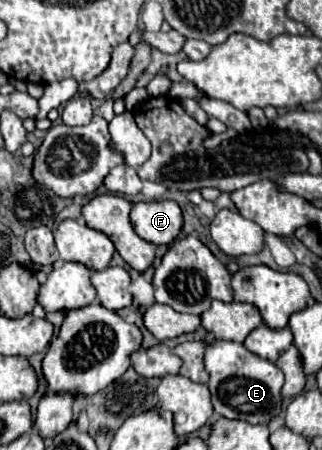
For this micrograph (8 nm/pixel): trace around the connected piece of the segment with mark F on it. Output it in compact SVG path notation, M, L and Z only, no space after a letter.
M143 201L131 209L135 233L153 245L171 245L183 227L183 215L175 201Z

